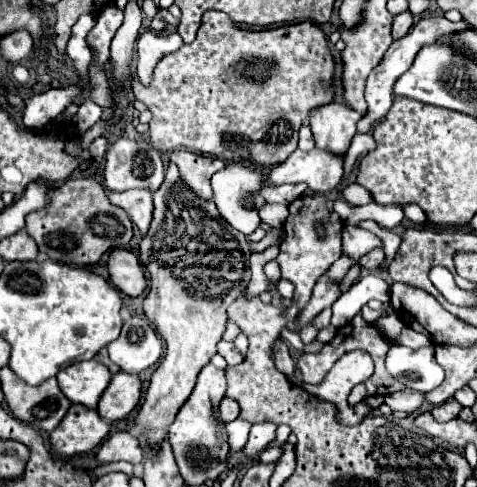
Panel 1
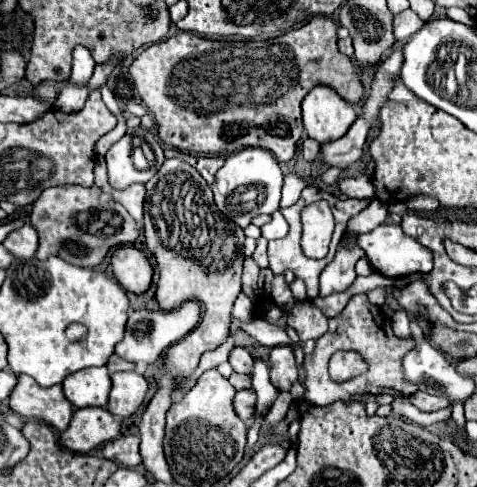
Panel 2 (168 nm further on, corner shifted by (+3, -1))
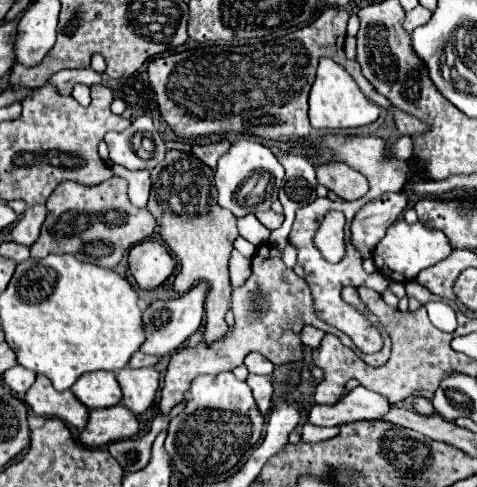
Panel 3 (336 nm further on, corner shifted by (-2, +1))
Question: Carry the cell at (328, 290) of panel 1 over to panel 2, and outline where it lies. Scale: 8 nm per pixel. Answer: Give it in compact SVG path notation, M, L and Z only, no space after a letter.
M347 235L347 237L351 241L351 245L347 247L345 243L341 243L335 259L321 273L319 297L329 297L331 293L345 291L357 277L355 275L355 263L359 257L363 257L363 249L357 247L355 235Z

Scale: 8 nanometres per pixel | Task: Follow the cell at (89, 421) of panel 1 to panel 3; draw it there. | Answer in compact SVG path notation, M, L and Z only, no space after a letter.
M124 405L108 409L92 409L86 429L80 433L80 441L88 447L104 447L112 441L130 439L140 431L138 417Z

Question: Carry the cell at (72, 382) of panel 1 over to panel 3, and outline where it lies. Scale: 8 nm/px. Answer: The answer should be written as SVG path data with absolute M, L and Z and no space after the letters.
M96 371L82 375L74 385L72 393L88 407L88 409L102 409L114 407L122 401L122 389L116 381L114 373Z

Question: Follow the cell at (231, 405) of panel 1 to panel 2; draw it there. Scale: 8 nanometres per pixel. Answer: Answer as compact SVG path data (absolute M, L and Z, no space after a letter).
M239 391L233 399L235 405L235 415L241 417L243 421L249 419L255 411L255 393L253 391Z

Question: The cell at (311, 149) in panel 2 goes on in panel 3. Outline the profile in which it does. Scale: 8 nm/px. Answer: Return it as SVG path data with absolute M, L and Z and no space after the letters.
M332 161L318 165L316 177L320 185L324 185L328 191L334 191L340 199L346 201L360 199L368 191L368 179L362 173L350 169L346 163Z

